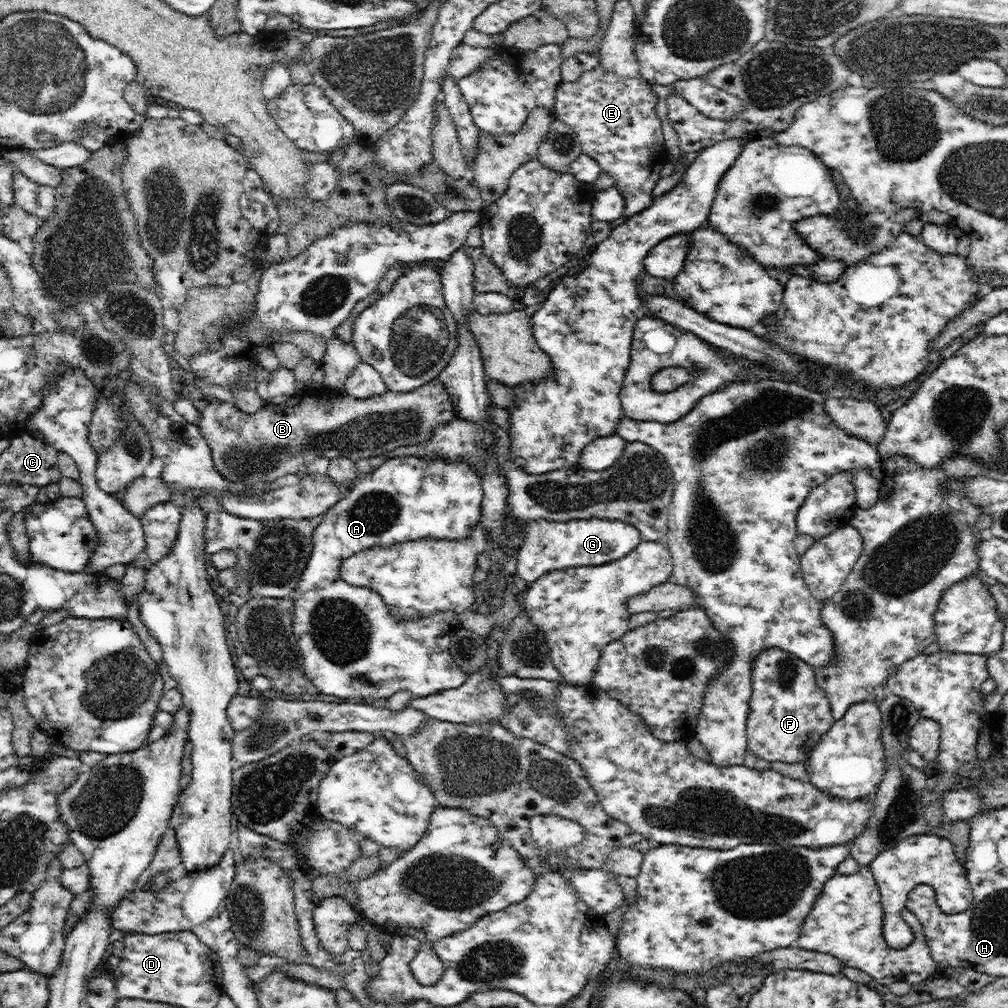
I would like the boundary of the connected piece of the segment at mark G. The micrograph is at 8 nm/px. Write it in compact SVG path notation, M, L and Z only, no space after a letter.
M589 519L530 521L523 534L524 544L517 549L516 573L528 584L547 572L570 567L599 567L626 556L641 541L640 531L622 520Z

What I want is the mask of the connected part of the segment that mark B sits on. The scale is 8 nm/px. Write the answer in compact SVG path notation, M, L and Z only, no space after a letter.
M436 377L410 392L384 391L370 398L356 398L348 394L336 394L330 398L317 398L313 392L297 393L283 404L264 404L255 414L247 414L230 402L206 403L198 422L200 434L206 439L218 473L231 484L242 484L254 488L255 484L274 482L280 476L306 474L311 470L314 458L350 458L358 462L361 458L374 458L388 454L398 446L418 444L430 440L432 432L440 424L452 423L458 416L444 383Z

